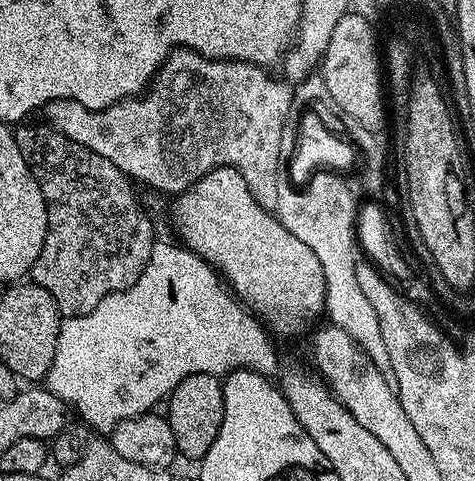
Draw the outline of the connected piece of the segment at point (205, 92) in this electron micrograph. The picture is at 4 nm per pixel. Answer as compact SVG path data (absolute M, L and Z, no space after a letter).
M175 48L141 95L116 102L99 112L80 106L75 100L53 100L44 109L44 120L53 131L108 158L131 181L140 180L158 192L181 194L193 189L197 180L214 168L235 168L244 182L248 182L260 207L274 210L280 194L280 138L285 132L284 122L290 113L294 92L270 74L267 69L243 60L211 60L190 48Z

